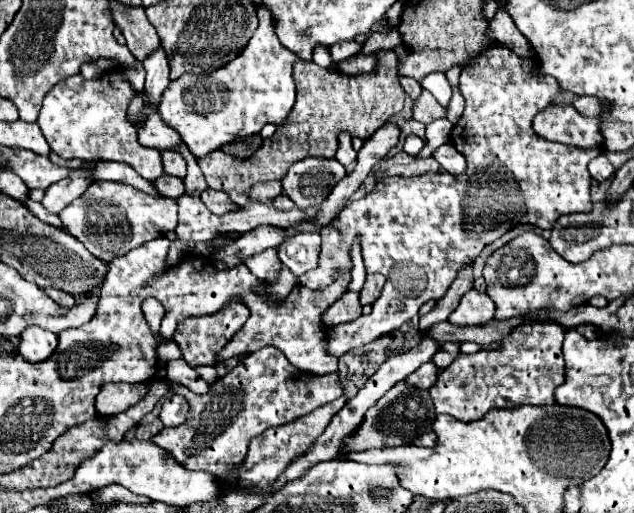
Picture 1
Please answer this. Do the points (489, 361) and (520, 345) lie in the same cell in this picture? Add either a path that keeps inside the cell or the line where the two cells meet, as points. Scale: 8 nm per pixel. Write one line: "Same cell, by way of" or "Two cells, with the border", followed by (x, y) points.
Same cell, by way of (504, 355)

